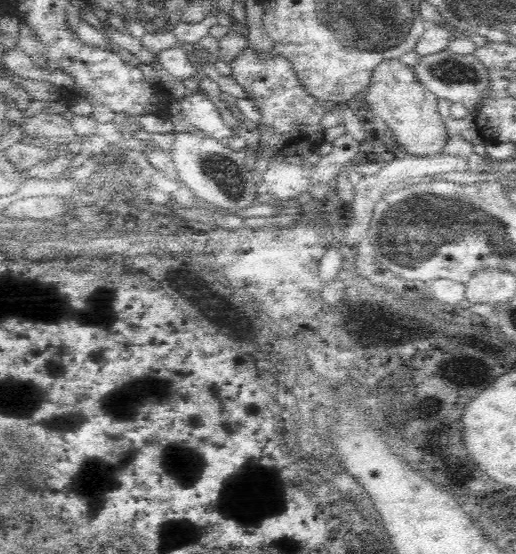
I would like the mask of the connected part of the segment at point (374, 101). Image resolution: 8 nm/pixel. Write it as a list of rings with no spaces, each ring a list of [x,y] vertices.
[[[399,59],[381,62],[372,70],[369,86],[362,98],[369,107],[373,122],[390,128],[394,143],[404,146],[408,154],[420,157],[440,155],[447,142],[444,120],[437,109],[438,99],[418,80],[415,67]]]

